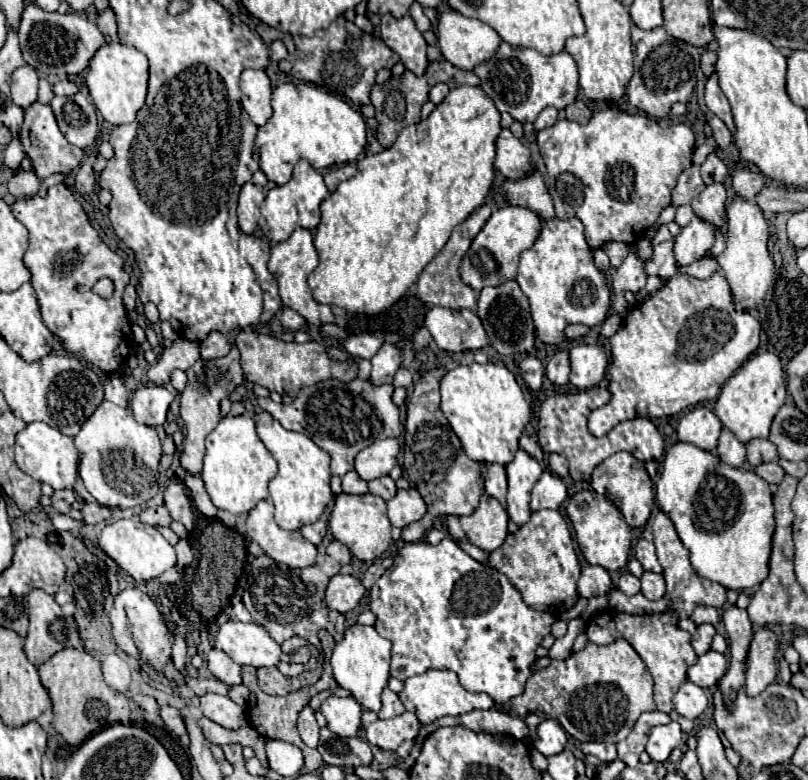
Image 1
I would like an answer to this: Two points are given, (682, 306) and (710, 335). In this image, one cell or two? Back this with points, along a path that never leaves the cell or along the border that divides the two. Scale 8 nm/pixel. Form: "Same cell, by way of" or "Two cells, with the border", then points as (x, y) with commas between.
Same cell, by way of (685, 326)

